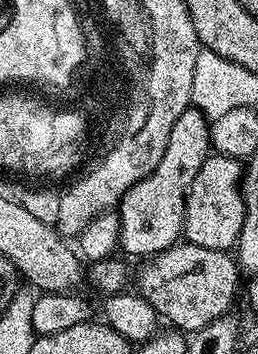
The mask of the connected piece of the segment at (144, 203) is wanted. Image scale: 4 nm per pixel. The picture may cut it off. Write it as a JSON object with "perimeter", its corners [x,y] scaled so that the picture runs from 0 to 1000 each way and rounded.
{"perimeter":[[[729,302],[702,336],[671,347],[671,370],[655,370],[655,404],[640,415],[640,438],[624,438],[624,460],[609,460],[547,517],[519,523],[453,582],[461,689],[481,718],[581,732],[709,669],[725,542],[748,528],[764,483],[779,483],[818,429],[810,333],[779,311]]]}

